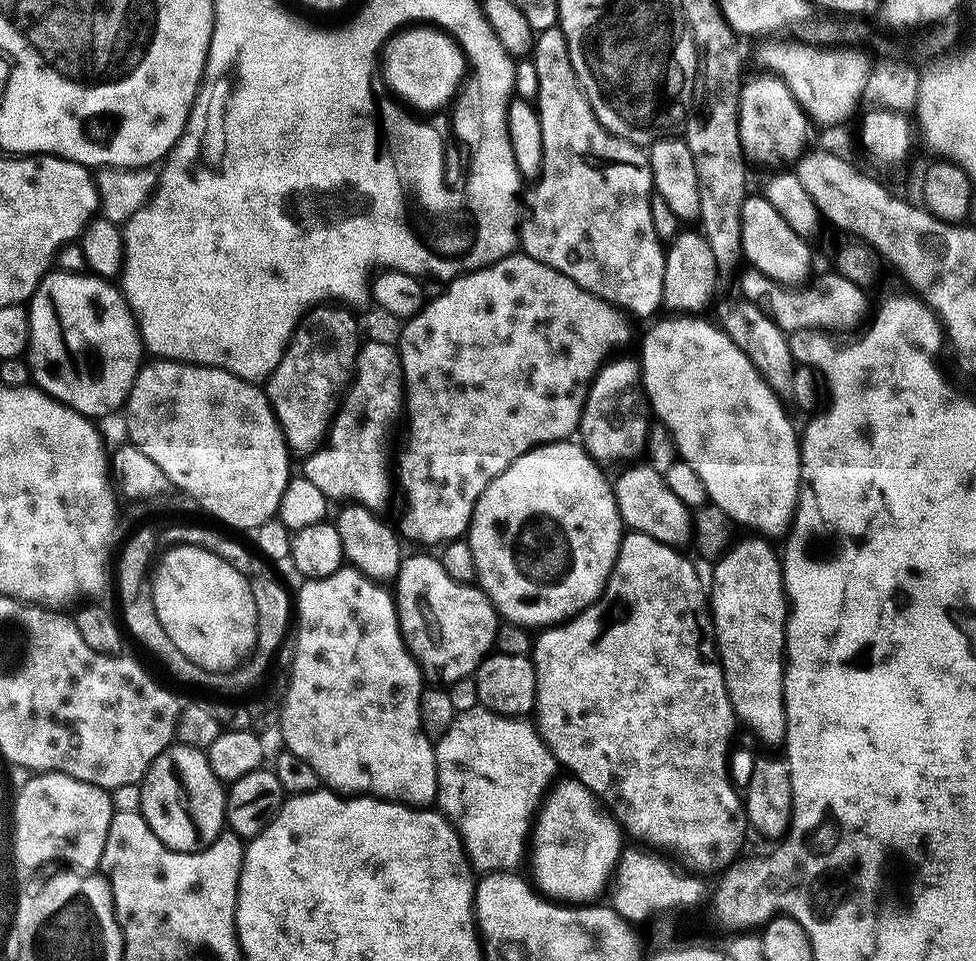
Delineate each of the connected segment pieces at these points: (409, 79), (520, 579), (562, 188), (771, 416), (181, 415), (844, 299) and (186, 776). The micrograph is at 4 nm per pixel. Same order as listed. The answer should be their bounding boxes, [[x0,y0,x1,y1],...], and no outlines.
[[382,21,463,108],[466,443,622,630],[518,26,666,317],[638,314,800,537],[122,358,290,530],[766,274,869,334],[139,742,226,852]]

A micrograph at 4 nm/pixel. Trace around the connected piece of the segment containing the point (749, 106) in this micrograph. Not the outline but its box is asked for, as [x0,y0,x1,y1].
[740,74,810,168]

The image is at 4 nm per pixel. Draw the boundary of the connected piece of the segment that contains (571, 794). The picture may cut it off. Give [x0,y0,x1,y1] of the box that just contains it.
[530,779,622,906]

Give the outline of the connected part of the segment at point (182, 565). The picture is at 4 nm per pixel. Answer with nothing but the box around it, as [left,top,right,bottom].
[151,544,256,673]

